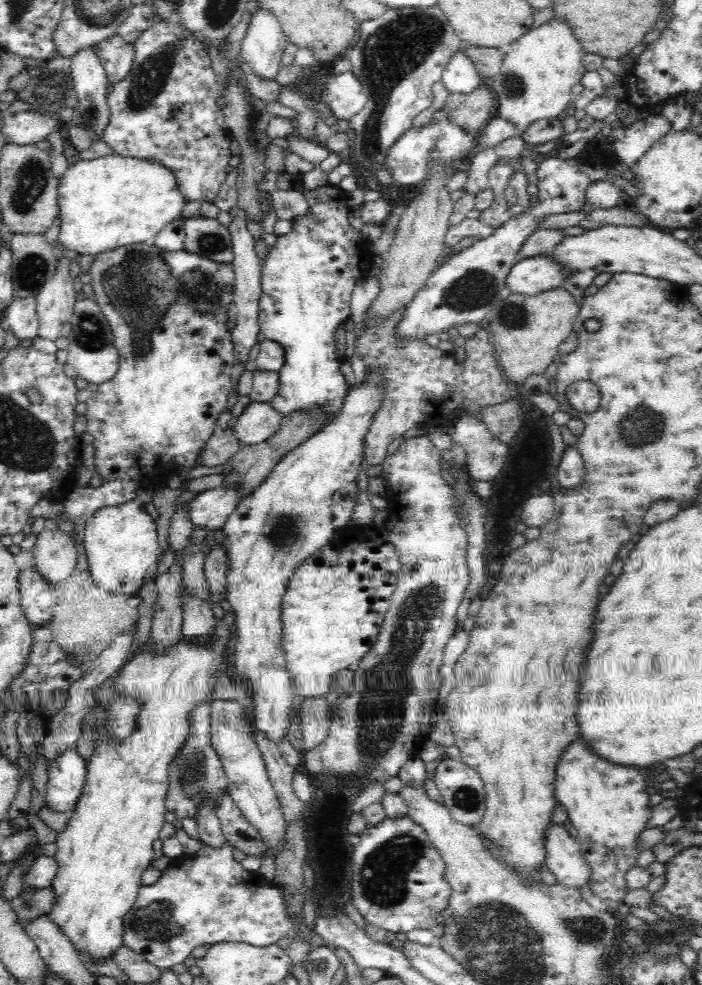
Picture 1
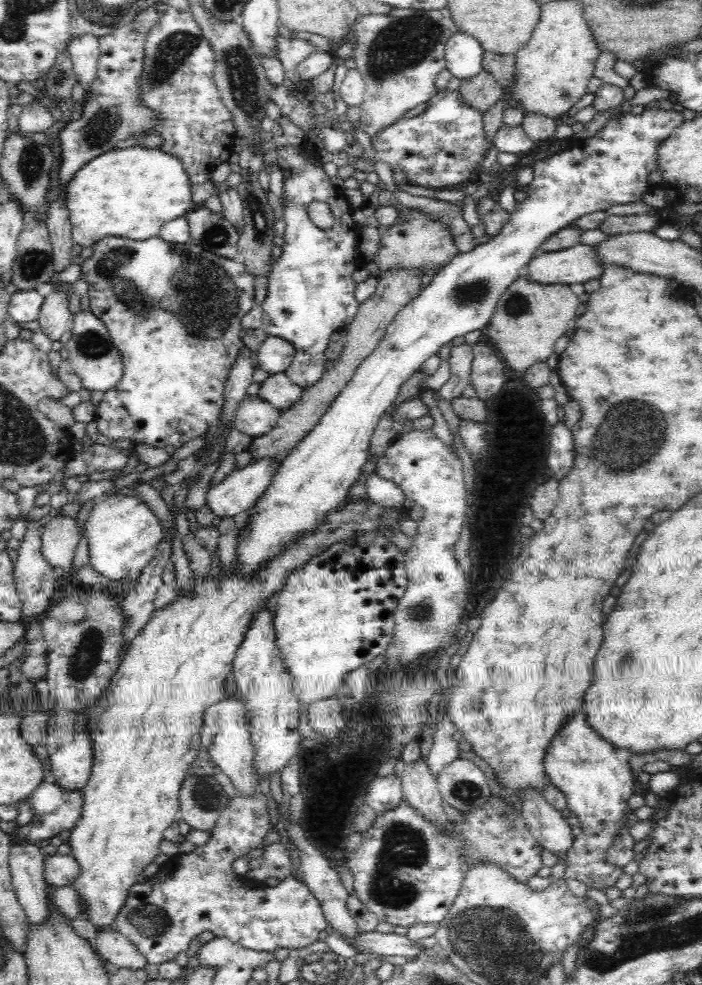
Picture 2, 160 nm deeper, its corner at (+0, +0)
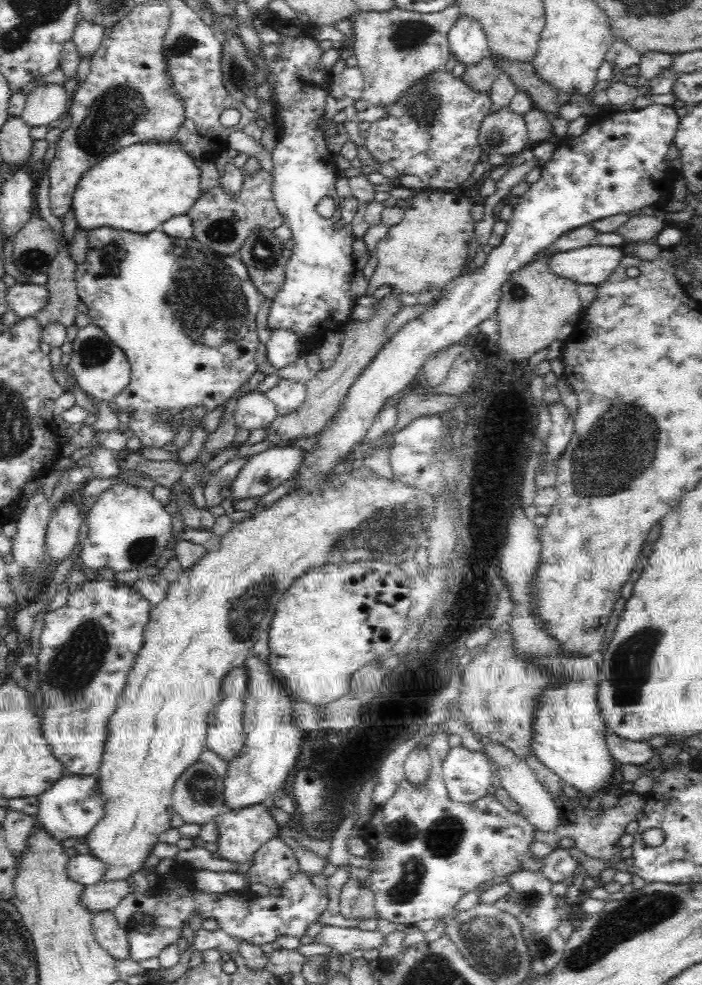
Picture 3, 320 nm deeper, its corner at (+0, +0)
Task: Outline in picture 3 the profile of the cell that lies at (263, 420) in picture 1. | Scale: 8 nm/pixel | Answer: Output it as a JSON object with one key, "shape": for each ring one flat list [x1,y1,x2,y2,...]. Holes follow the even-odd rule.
{"shape":[[250,392,236,404,236,424,240,430,254,432,258,428,268,428,277,417,275,404,264,393]]}

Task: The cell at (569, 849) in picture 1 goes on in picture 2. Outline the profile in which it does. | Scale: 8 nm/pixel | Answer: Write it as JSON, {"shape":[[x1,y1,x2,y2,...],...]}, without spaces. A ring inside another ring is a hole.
{"shape":[[535,790,527,793,523,799,521,813,528,831,540,847,565,859,565,854,572,850,575,842,572,827,562,814,548,805,543,794,536,793]]}

